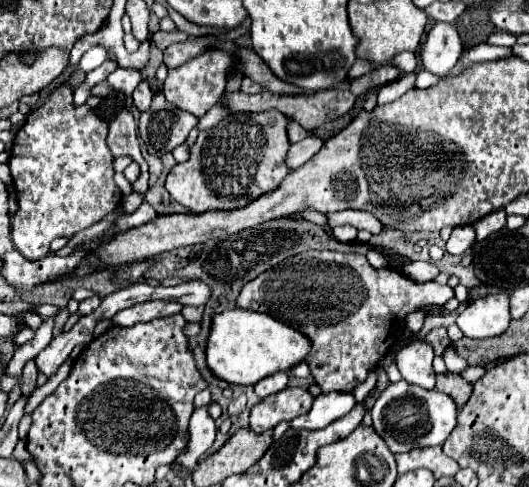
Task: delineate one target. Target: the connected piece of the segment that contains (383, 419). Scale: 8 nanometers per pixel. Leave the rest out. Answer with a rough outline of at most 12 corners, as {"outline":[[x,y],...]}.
{"outline":[[398,381],[370,409],[390,451],[442,445],[458,407]]}

